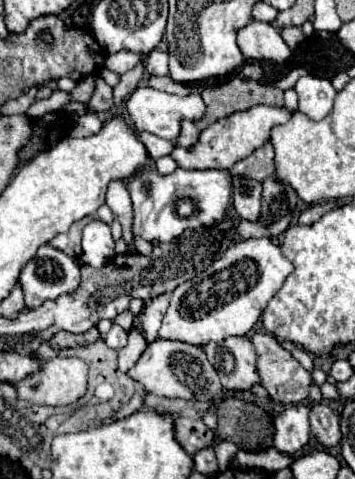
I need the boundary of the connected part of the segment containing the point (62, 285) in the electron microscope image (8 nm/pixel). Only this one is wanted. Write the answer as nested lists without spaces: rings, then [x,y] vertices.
[[[42,245],[38,249],[36,257],[30,259],[22,267],[22,271],[18,275],[18,283],[22,285],[26,307],[36,309],[48,299],[58,299],[60,295],[74,293],[78,289],[78,285],[80,285],[80,267],[66,253],[62,253],[62,251],[58,251],[58,249],[50,247],[50,245]]]

